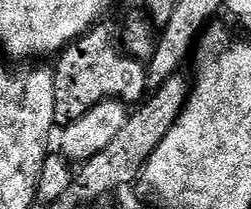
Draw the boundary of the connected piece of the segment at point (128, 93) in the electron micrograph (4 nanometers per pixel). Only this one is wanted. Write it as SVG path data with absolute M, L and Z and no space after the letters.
M99 22L88 29L79 40L62 49L53 65L56 86L55 121L66 122L80 118L105 100L119 99L127 106L137 105L148 95L148 68L145 63L127 56L116 43L116 32Z

